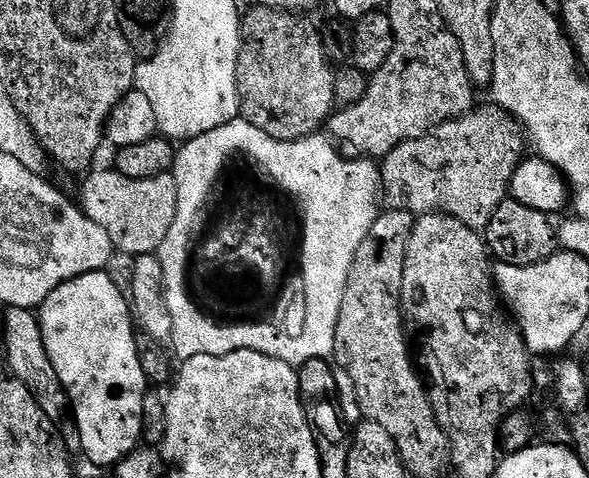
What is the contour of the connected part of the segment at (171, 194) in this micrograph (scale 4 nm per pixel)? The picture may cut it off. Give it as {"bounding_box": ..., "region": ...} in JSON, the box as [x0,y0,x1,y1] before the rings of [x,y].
{"bounding_box":[81,168,177,255],"region":[[[115,168],[90,174],[86,175],[87,184],[83,190],[83,202],[81,201],[83,213],[111,233],[115,249],[120,255],[156,253],[169,236],[173,215],[177,209],[174,186],[176,183],[172,175],[162,174],[156,178],[136,180],[120,174]]]}

